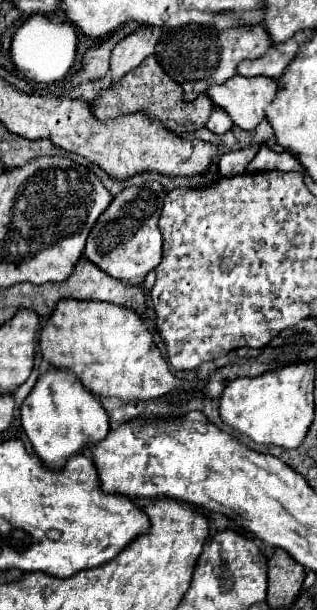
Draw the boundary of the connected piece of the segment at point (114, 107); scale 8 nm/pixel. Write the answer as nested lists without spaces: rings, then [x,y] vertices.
[[[147,57],[147,61],[143,61],[143,65],[139,65],[139,69],[133,69],[131,73],[127,73],[127,77],[109,85],[103,91],[103,95],[99,95],[97,101],[93,101],[91,107],[93,107],[93,115],[99,121],[117,119],[121,115],[143,109],[143,111],[147,111],[149,117],[159,119],[161,123],[167,125],[167,129],[175,131],[177,135],[187,135],[187,133],[193,133],[207,125],[207,117],[213,111],[213,101],[205,93],[201,93],[195,101],[187,103],[183,99],[183,87],[179,83],[175,83],[171,77],[167,77],[167,73],[163,73],[163,69],[155,57]]]

